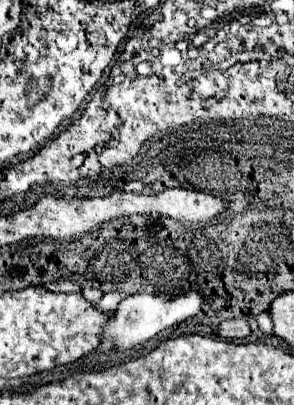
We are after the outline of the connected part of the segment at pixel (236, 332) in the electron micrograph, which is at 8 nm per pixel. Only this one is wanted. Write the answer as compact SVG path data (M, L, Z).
M224 320L218 328L218 334L224 340L242 340L250 336L250 326L244 320Z

